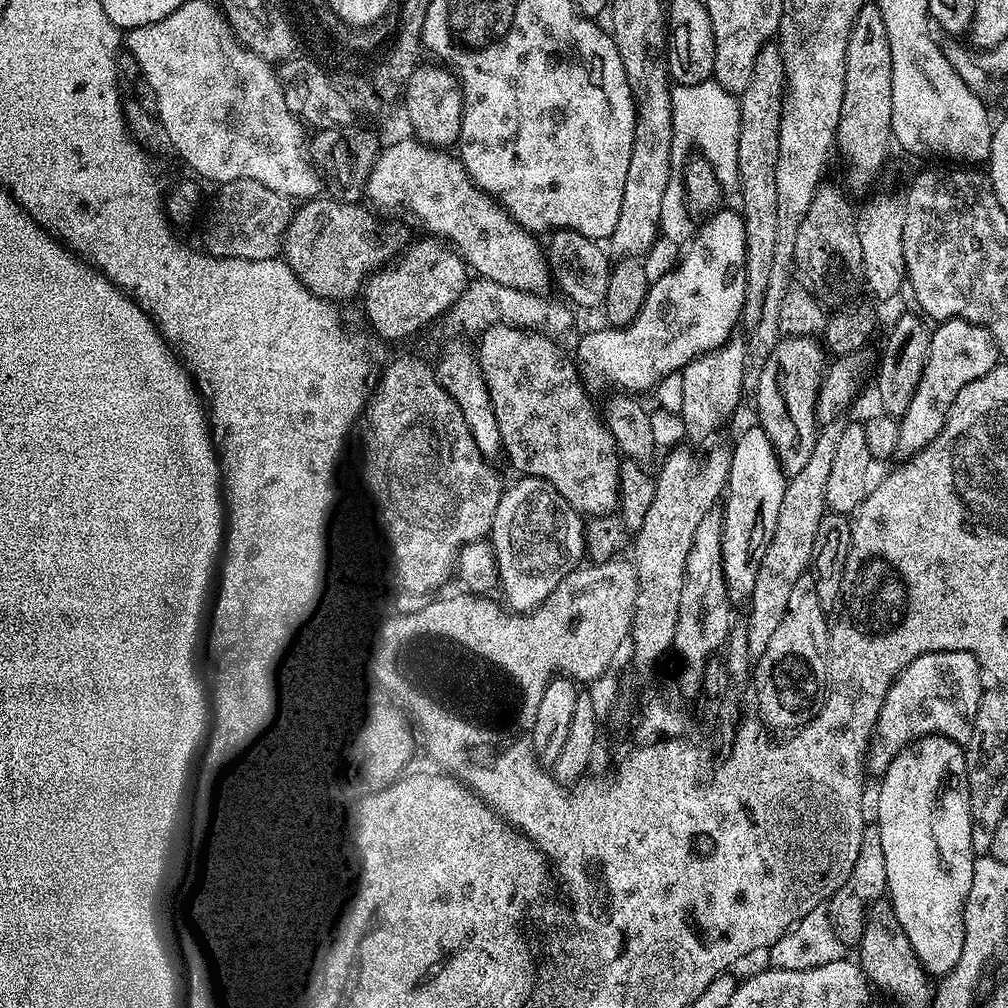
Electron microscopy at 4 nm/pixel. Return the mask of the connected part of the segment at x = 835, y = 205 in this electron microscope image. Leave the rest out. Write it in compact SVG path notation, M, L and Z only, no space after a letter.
M821 186L816 189L806 218L802 218L802 224L798 226L794 261L795 271L798 274L800 271L804 279L801 280L803 287L828 310L840 310L847 305L844 304L847 300L855 301L865 283L862 249L856 229L857 213L852 212L853 201L837 188Z

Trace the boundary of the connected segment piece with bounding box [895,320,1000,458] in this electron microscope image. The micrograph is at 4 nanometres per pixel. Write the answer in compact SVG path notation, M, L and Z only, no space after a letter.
M946 320L937 323L928 337L926 366L922 370L918 390L914 390L910 406L906 406L904 415L898 420L900 428L895 455L900 458L917 456L931 440L938 438L950 406L954 398L958 398L958 390L990 374L990 370L996 368L999 360L1000 351L996 348L994 338L980 324L971 324L965 320Z

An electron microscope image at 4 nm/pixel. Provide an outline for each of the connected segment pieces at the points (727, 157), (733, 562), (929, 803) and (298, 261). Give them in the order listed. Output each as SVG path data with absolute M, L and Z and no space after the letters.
M715 79L698 82L694 86L676 84L672 90L672 158L680 162L689 155L691 148L697 148L702 159L712 168L721 189L735 189L738 178L738 126L740 125L740 102L733 93L728 92Z
M752 424L748 430L744 431L738 440L731 445L732 454L730 470L728 471L725 491L722 498L724 506L720 510L720 550L722 554L722 568L724 572L725 588L731 601L745 601L752 595L754 578L756 577L756 559L777 526L778 512L781 510L782 497L785 494L787 479L780 468L777 456L773 447L770 446L769 439L759 425Z
M922 736L913 740L888 763L879 777L876 821L882 858L886 862L887 899L892 905L914 954L932 978L943 978L958 962L964 937L964 903L972 877L972 815L964 773L964 748L945 736Z
M324 199L305 200L293 211L283 237L282 259L316 295L340 302L343 296L355 292L357 295L368 277L387 265L405 247L406 241L394 225L379 224L377 213L363 203Z

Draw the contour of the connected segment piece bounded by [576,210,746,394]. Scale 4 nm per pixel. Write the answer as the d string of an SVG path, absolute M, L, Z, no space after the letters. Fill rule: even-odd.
M717 210L707 217L708 220L704 225L699 225L698 231L693 235L690 243L683 249L684 257L680 260L680 265L677 266L673 272L668 272L665 276L660 276L651 281L648 286L648 293L642 302L642 308L638 310L638 314L631 320L629 324L624 325L623 328L614 328L611 326L603 326L604 328L596 328L593 332L588 332L580 340L580 345L576 348L576 356L593 372L596 376L601 376L608 384L613 384L614 387L620 388L616 390L623 390L628 394L640 394L636 392L644 392L655 389L656 384L662 378L665 378L671 372L679 372L686 367L691 360L697 359L700 355L706 354L708 351L713 351L718 347L723 346L731 336L734 335L732 328L741 319L744 311L744 263L746 262L746 230L744 229L744 218L739 211L732 210L732 212L723 212Z

